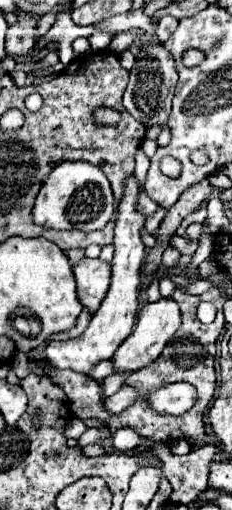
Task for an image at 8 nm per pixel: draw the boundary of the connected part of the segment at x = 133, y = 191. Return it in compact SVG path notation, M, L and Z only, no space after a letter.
M131 176L127 180L127 190L123 200L117 208L117 222L115 222L115 256L111 262L111 286L107 290L107 296L103 298L99 310L93 314L87 330L65 342L49 342L45 348L47 362L53 368L69 368L75 372L89 372L93 366L97 366L101 360L109 360L115 350L121 346L121 342L133 332L135 318L141 304L141 266L145 260L145 246L139 238L139 230L145 226L145 216L135 210L139 196L139 184L137 178Z

